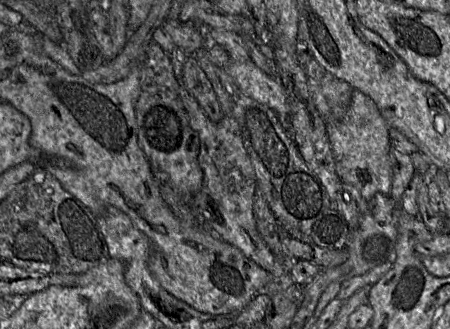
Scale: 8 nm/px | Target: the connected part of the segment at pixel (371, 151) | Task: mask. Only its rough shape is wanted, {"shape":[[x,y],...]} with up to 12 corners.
{"shape":[[354,91],[326,125],[337,174],[368,201],[390,195],[393,147],[374,101]]}

